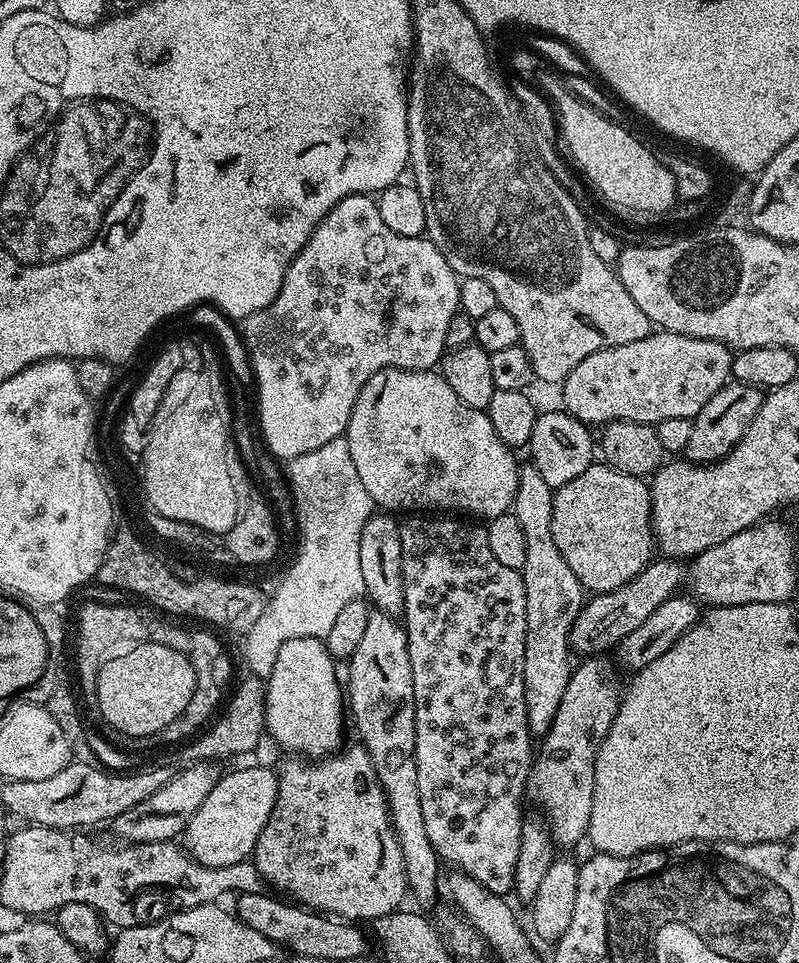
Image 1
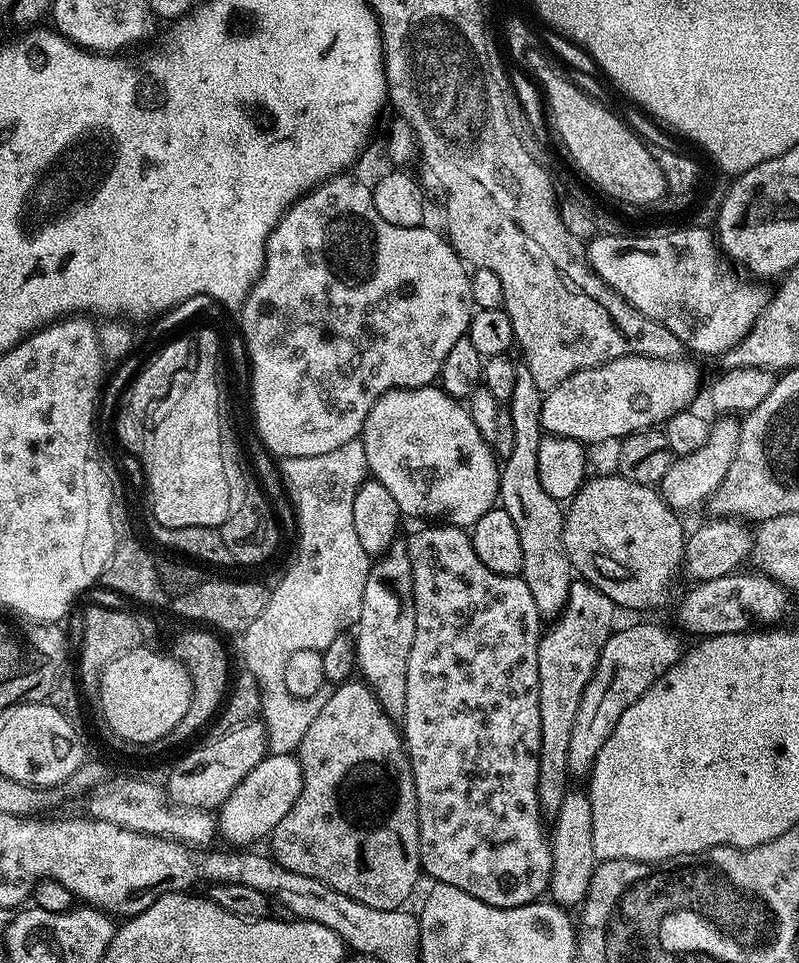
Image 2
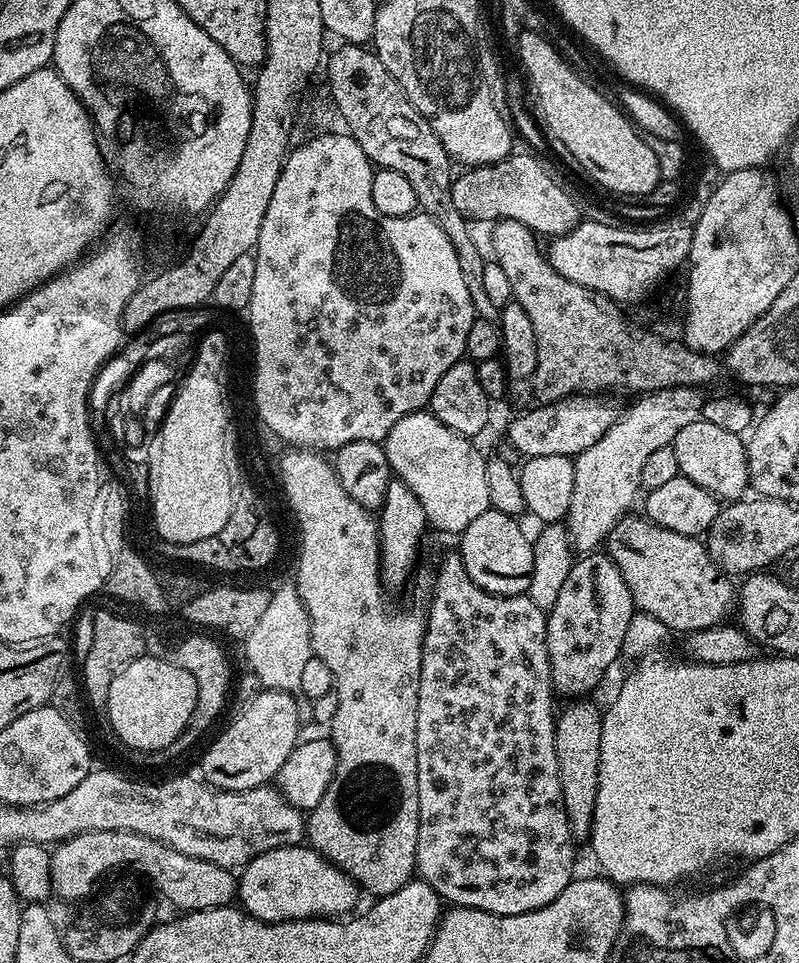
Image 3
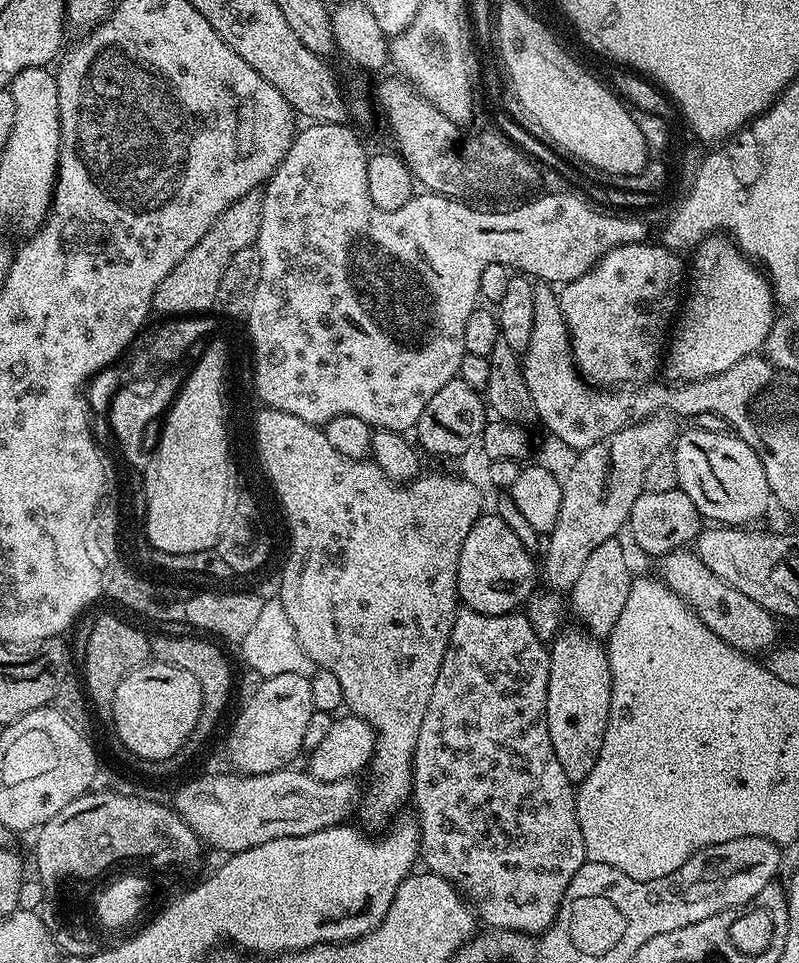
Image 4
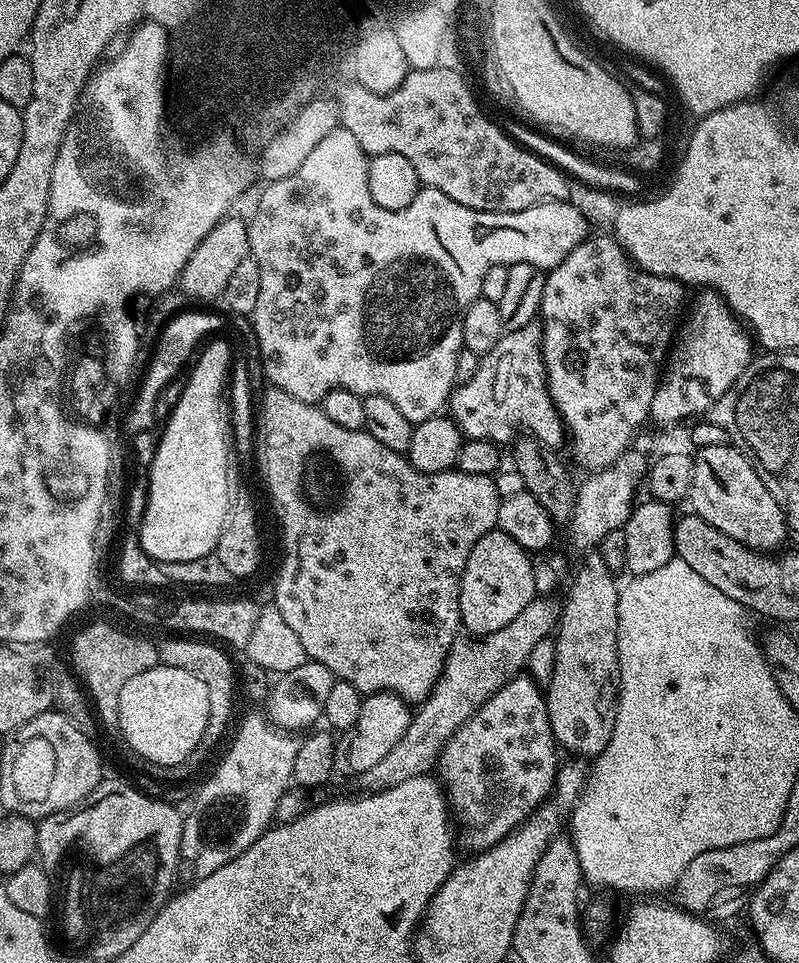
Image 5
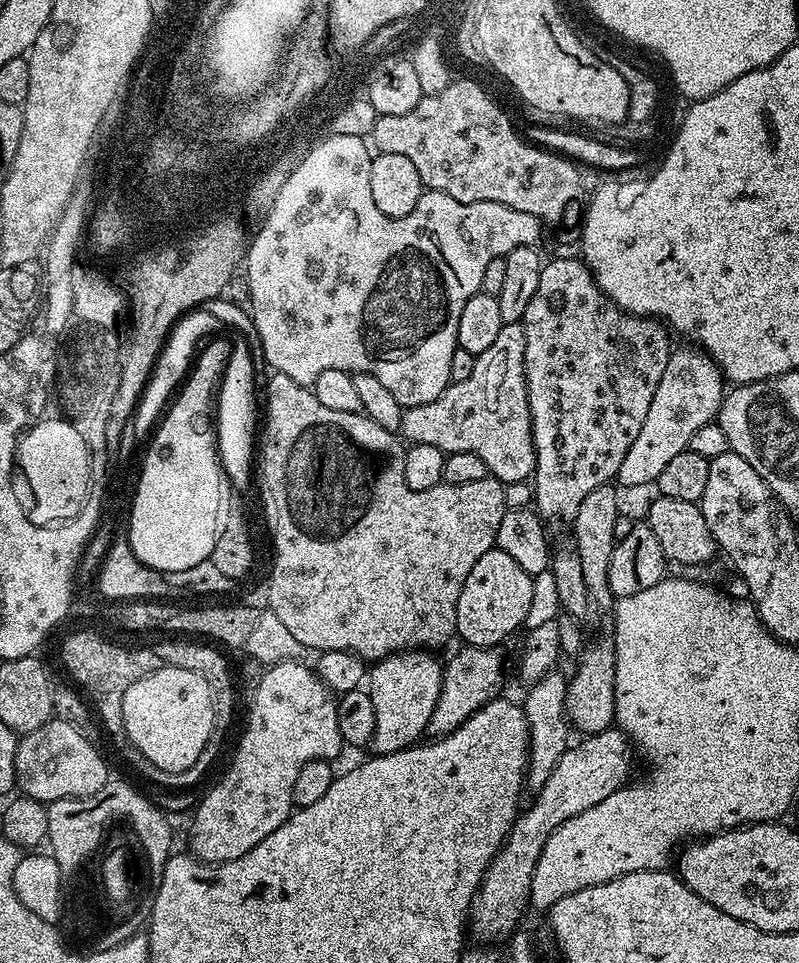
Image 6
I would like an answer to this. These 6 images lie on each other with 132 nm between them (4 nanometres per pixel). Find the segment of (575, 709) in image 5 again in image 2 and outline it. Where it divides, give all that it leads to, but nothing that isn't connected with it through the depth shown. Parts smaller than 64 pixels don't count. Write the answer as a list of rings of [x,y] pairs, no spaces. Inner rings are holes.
[[[569,790],[562,798],[562,806],[550,824],[550,839],[552,873],[547,895],[551,903],[572,910],[583,905],[586,894],[590,890],[590,878],[598,863],[594,854],[594,810],[587,791]]]

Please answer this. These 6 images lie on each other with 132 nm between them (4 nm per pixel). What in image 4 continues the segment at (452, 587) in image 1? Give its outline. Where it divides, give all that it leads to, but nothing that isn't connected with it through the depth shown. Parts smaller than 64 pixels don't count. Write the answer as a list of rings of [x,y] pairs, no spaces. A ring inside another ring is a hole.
[[[461,607],[450,630],[448,649],[438,670],[438,679],[434,682],[430,703],[426,705],[422,730],[418,730],[418,746],[412,759],[412,800],[420,814],[420,860],[423,867],[446,878],[446,882],[454,885],[471,905],[475,915],[483,923],[484,920],[488,923],[485,925],[489,929],[502,932],[545,932],[554,922],[562,906],[562,898],[566,894],[566,886],[570,886],[570,878],[574,878],[574,874],[578,874],[578,870],[586,862],[582,830],[578,826],[576,813],[576,788],[570,782],[570,778],[566,778],[562,762],[558,762],[558,754],[554,754],[554,742],[550,742],[550,726],[546,726],[546,694],[550,682],[549,651],[549,645],[539,640],[534,626],[523,611],[487,616]]]

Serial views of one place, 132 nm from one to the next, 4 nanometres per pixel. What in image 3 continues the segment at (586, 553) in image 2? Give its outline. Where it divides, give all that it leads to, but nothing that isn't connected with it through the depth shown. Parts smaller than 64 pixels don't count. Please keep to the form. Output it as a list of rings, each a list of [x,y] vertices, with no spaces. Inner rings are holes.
[[[625,514],[612,528],[606,541],[606,554],[618,566],[632,595],[632,603],[643,615],[658,618],[665,629],[687,634],[725,623],[724,615],[734,608],[734,584],[710,558],[705,541],[695,536],[674,534],[643,515]]]

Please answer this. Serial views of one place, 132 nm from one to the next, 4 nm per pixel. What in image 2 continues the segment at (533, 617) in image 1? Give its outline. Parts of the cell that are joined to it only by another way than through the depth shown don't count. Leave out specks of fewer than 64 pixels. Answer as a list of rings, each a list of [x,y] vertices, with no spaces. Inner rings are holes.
[[[517,367],[516,377],[518,383],[514,385],[514,394],[510,394],[510,398],[506,401],[510,422],[514,422],[514,450],[510,450],[510,458],[502,461],[498,504],[506,510],[506,514],[510,514],[510,519],[518,530],[518,538],[522,538],[522,575],[526,586],[530,586],[530,594],[534,594],[534,602],[538,605],[541,617],[555,618],[566,606],[570,586],[574,579],[574,569],[564,549],[566,512],[561,501],[550,498],[550,494],[546,494],[542,481],[538,479],[538,446],[546,435],[540,417],[544,393],[538,390],[538,385],[534,383],[534,377],[530,374],[528,367]]]

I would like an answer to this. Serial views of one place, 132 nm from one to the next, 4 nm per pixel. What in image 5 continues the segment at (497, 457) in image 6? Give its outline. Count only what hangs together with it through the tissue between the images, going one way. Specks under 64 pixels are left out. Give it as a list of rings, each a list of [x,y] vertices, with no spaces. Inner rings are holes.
[[[539,323],[505,332],[498,346],[480,357],[474,378],[453,391],[451,408],[451,419],[469,440],[488,440],[491,444],[508,446],[524,433],[540,441],[546,449],[560,450],[563,444],[565,447],[566,429],[548,393]]]

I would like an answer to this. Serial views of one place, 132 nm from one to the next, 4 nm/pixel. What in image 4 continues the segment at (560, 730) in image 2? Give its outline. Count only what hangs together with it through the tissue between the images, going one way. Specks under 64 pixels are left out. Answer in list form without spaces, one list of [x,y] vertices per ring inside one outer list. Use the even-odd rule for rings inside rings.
[[[613,538],[602,542],[586,558],[586,567],[578,582],[574,582],[570,599],[572,612],[577,616],[579,623],[597,638],[607,638],[618,622],[618,614],[626,610],[626,598],[630,598],[630,586],[634,579],[632,568],[628,565],[628,556],[619,544],[619,539]]]

